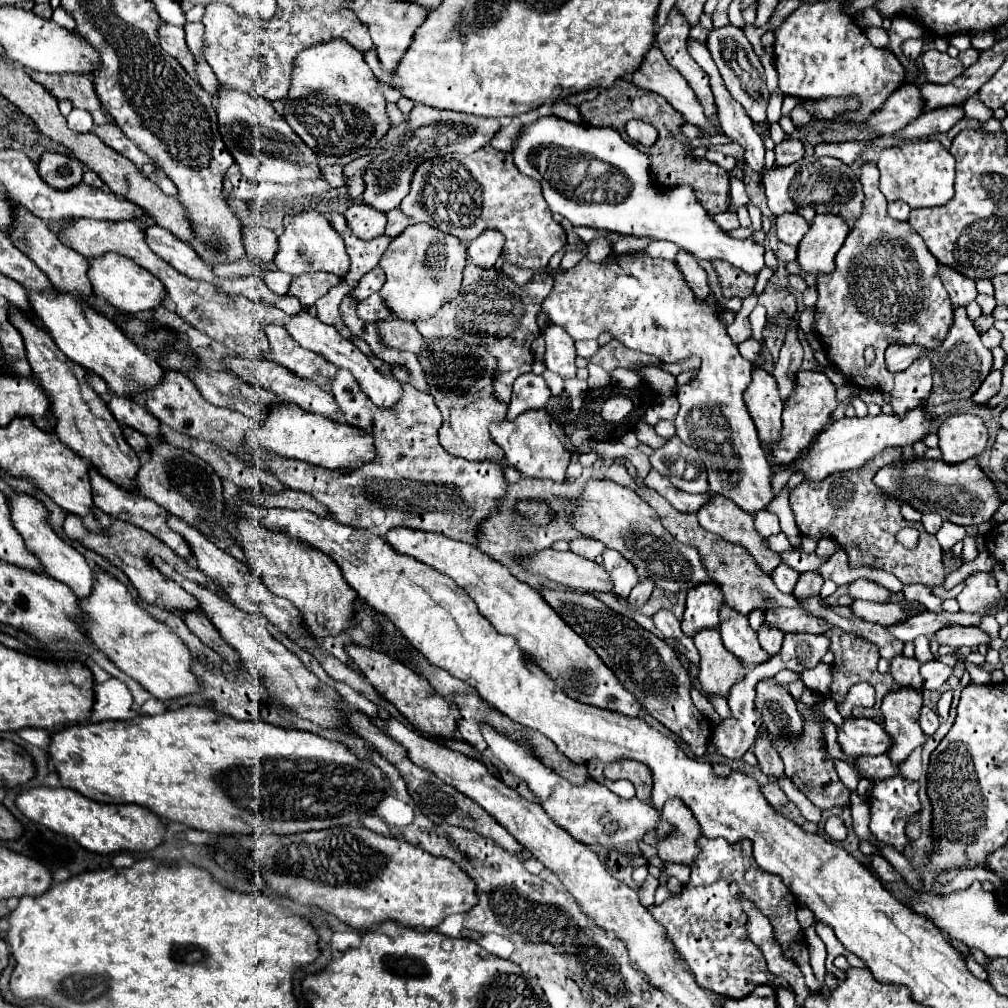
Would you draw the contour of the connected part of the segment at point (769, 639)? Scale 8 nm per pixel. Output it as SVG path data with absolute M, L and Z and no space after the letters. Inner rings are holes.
M762 625L762 629L758 631L758 641L760 641L762 649L772 657L772 655L778 655L778 651L782 647L782 641L784 641L784 633L778 631L776 627Z

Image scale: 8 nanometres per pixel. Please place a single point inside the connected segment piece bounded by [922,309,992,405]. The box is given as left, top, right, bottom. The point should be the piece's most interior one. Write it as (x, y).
(962, 362)

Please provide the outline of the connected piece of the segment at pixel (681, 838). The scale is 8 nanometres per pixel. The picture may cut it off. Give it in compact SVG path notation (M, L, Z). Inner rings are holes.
M670 799L662 809L662 819L672 823L676 831L662 841L656 841L652 837L646 837L644 841L654 845L658 849L658 857L666 863L682 863L682 865L694 863L694 857L698 855L696 841L700 837L700 827L692 811L686 809L686 805L680 803L678 799Z

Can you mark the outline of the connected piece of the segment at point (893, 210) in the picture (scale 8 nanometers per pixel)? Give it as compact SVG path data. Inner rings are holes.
M894 201L894 203L888 203L888 213L890 213L890 217L894 217L898 221L908 221L910 207L906 207L906 203L902 203L902 201Z

